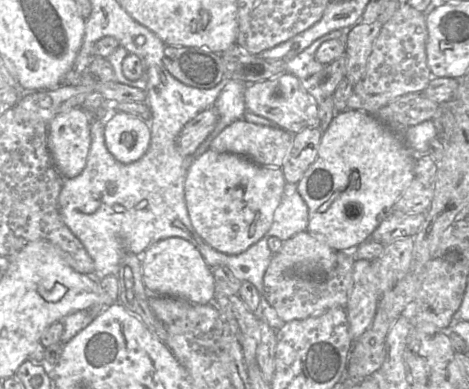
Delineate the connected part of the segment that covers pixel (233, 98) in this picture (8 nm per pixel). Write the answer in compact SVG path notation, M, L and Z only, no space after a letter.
M231 79L221 91L219 97L214 103L218 112L218 122L211 134L197 148L192 155L197 158L210 148L211 141L228 125L236 120L242 119L246 112L244 92L246 84L241 81Z

